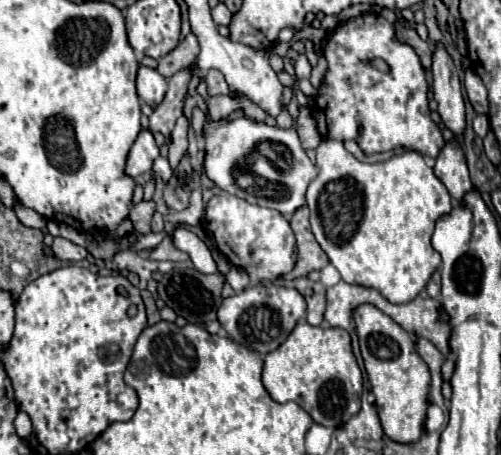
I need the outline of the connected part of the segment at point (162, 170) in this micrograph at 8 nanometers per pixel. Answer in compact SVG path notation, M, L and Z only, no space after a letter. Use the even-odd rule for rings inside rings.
M158 157L158 159L154 161L154 173L156 173L158 177L162 177L164 183L170 181L170 173L172 173L172 169L168 167L168 161L166 161L164 157Z

